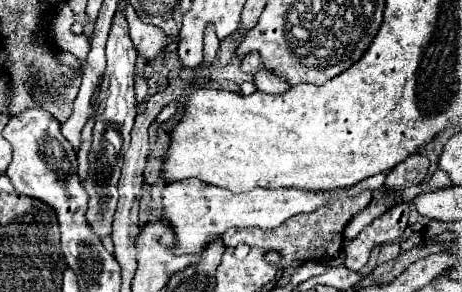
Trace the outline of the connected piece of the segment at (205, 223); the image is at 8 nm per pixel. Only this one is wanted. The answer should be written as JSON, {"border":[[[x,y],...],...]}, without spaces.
{"border":[[[375,174],[369,176],[349,188],[339,188],[339,190],[299,190],[299,188],[285,188],[285,190],[267,190],[267,188],[255,188],[249,192],[231,192],[221,186],[207,184],[199,178],[189,178],[181,182],[171,182],[163,188],[163,218],[169,220],[169,224],[175,228],[177,234],[177,250],[183,254],[193,254],[199,252],[211,238],[217,234],[223,234],[227,228],[233,226],[259,226],[259,228],[275,228],[283,224],[289,216],[301,214],[301,212],[313,212],[329,202],[347,198],[347,196],[357,196],[363,190],[377,190],[385,184],[387,174]]]}

